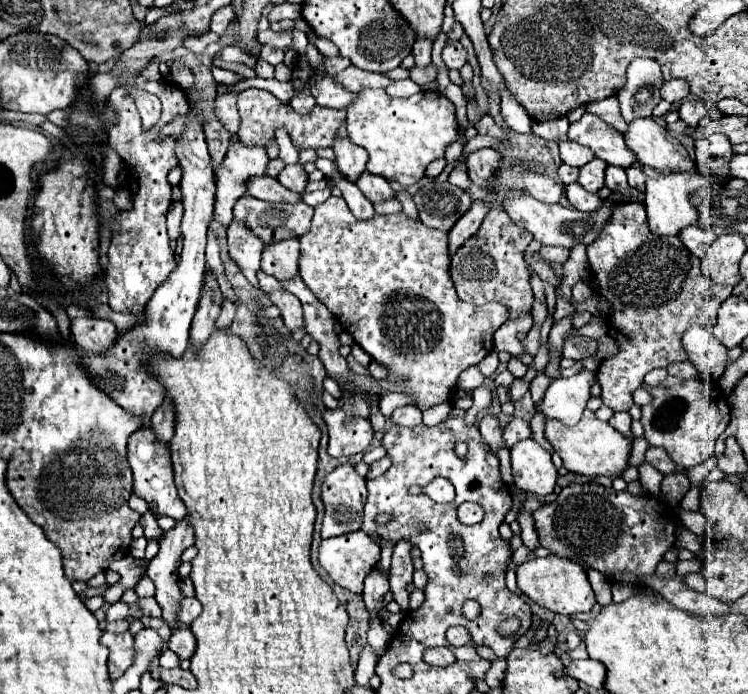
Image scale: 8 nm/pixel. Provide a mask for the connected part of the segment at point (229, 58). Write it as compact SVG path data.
M226 46L219 51L219 57L224 62L241 62L250 68L255 68L256 61L243 53L238 47Z

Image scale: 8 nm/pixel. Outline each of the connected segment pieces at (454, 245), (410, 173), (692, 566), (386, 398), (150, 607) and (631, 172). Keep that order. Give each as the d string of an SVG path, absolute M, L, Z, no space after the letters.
M475 201L473 207L469 209L469 213L465 213L465 217L461 217L453 229L449 231L449 257L453 257L453 253L469 239L477 233L481 221L485 219L487 215L487 205L481 203L481 201Z
M363 89L357 101L347 107L347 137L369 153L367 171L395 179L403 187L415 185L425 167L445 157L445 149L457 141L459 123L455 105L439 91L419 91L407 99L393 99L385 89Z
M691 559L691 561L677 561L675 563L675 569L677 569L677 575L685 577L687 573L693 573L693 571L701 571L701 563L697 559Z
M387 393L387 395L383 395L381 401L379 401L379 409L381 409L381 413L389 419L391 413L393 413L397 407L407 405L407 403L411 403L411 397L409 397L409 395L405 395L405 393Z
M155 597L139 599L139 605L141 605L141 609L143 609L143 615L147 615L147 617L161 617L161 607L157 605Z
M629 167L627 169L627 177L629 177L629 185L643 191L645 189L645 181L647 181L647 175L643 173L643 169L639 167Z

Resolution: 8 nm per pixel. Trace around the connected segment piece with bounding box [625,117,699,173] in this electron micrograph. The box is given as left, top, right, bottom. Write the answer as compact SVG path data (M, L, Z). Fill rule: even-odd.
M651 117L629 123L625 143L635 151L643 167L651 167L659 173L699 173L685 147L675 137L671 137L665 127L659 127Z

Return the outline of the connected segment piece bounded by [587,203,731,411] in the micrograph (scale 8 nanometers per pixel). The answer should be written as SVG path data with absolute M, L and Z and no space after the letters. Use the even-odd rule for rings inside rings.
M621 203L615 207L611 221L605 225L595 243L587 247L591 277L597 281L597 295L611 303L609 335L615 339L619 351L601 361L597 379L601 383L601 399L613 411L629 411L633 407L633 391L643 385L643 377L659 367L687 361L687 353L681 345L683 333L691 325L715 327L717 309L731 295L729 285L717 285L709 281L701 269L701 259L691 255L679 237L657 237L647 227L647 213L643 203Z

